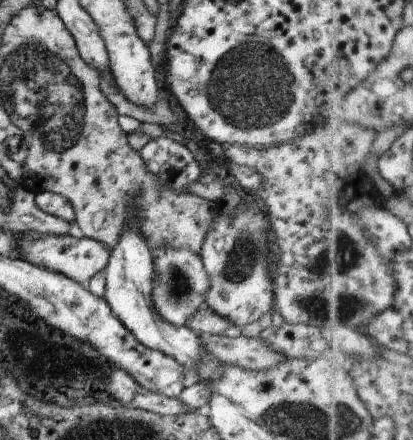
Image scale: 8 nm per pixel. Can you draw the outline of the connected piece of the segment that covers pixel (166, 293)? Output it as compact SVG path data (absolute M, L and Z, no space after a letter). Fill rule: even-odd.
M167 244L151 252L153 276L151 299L156 312L170 324L186 325L186 319L204 306L209 284L198 254L185 248L170 249Z

